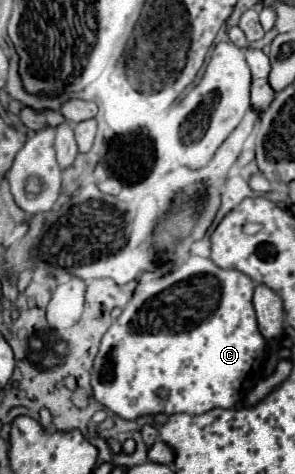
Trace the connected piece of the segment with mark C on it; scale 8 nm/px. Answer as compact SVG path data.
M190 257L186 263L176 267L172 273L166 273L166 277L154 277L152 281L142 283L138 287L138 291L134 293L134 297L130 299L130 303L126 305L126 309L122 311L122 315L112 323L112 327L102 337L100 351L94 359L92 381L90 381L94 399L98 403L102 403L104 407L108 407L110 411L114 411L118 417L128 419L128 421L144 417L144 415L158 415L158 413L200 415L200 413L206 413L210 409L216 409L216 407L220 407L220 409L234 407L262 377L260 371L262 371L262 359L266 353L266 339L258 331L258 323L256 323L256 311L252 305L254 289L256 289L256 283L248 275L244 275L236 269L222 269L212 259L206 259L206 257Z

